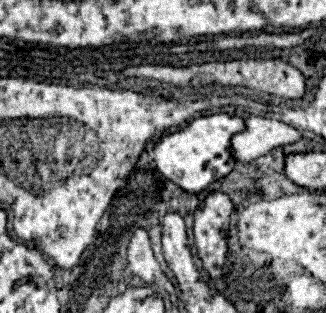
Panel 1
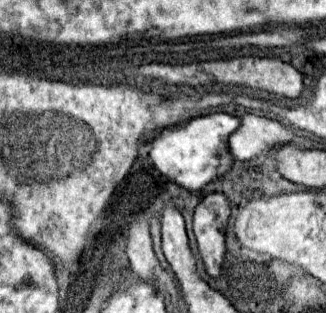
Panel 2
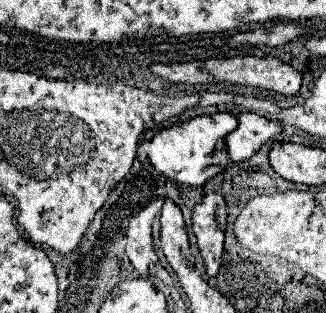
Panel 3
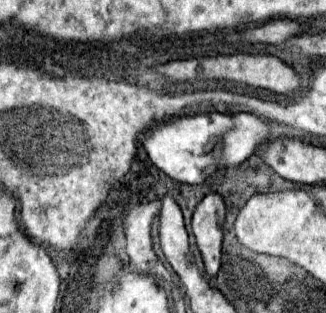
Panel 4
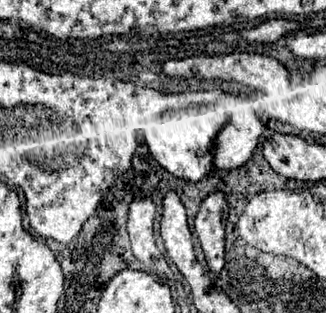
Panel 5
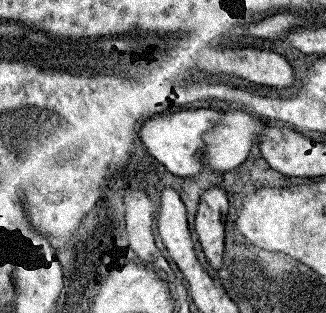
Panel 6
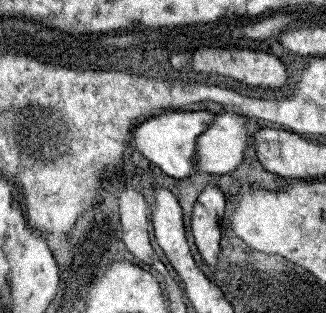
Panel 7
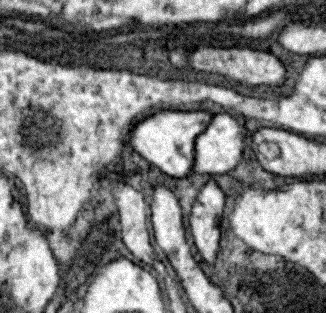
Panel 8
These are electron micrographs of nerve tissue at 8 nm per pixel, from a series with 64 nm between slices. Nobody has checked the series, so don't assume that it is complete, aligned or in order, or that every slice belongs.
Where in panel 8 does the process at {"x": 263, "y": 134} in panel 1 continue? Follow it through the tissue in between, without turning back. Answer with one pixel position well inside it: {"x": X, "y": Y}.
{"x": 217, "y": 151}

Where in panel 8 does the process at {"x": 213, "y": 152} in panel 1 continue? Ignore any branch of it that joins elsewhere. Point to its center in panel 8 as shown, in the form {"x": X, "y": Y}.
{"x": 166, "y": 139}

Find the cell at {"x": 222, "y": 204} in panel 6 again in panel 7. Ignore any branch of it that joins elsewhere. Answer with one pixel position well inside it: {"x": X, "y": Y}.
{"x": 207, "y": 215}

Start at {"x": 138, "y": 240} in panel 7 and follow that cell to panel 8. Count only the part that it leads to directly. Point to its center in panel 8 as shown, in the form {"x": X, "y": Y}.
{"x": 130, "y": 203}

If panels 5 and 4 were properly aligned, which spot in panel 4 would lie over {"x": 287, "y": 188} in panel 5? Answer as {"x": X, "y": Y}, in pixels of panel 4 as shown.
{"x": 283, "y": 189}

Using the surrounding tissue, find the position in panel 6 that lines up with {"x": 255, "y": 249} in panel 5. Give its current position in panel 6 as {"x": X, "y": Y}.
{"x": 254, "y": 248}

